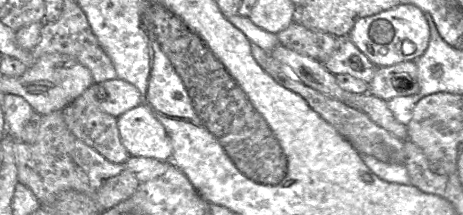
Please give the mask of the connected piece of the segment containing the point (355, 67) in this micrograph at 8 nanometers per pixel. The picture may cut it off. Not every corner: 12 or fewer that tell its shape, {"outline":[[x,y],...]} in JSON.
{"outline":[[349,36],[323,64],[368,83],[379,68]]}

